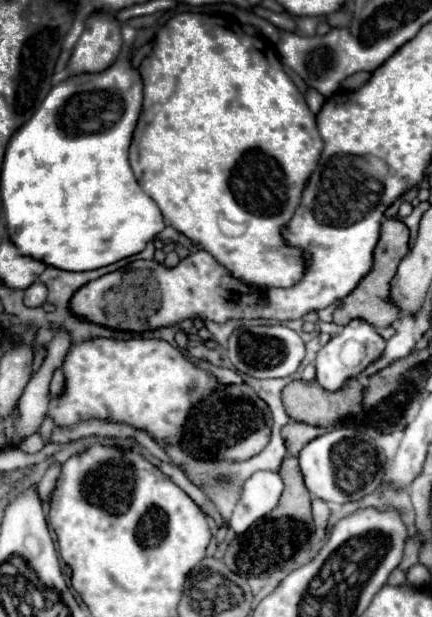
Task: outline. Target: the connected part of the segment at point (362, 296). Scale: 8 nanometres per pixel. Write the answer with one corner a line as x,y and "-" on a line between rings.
388,218
382,222
382,234
380,234
380,240
374,248
372,270
360,280
360,284
344,300
340,300
340,304
334,310
334,322
336,324
344,326
350,320
358,318
358,320
372,324
374,328
386,328
398,318
398,308
388,302
388,290
390,290
390,280
396,274
400,260
408,254
408,238
410,238
408,228
398,218

